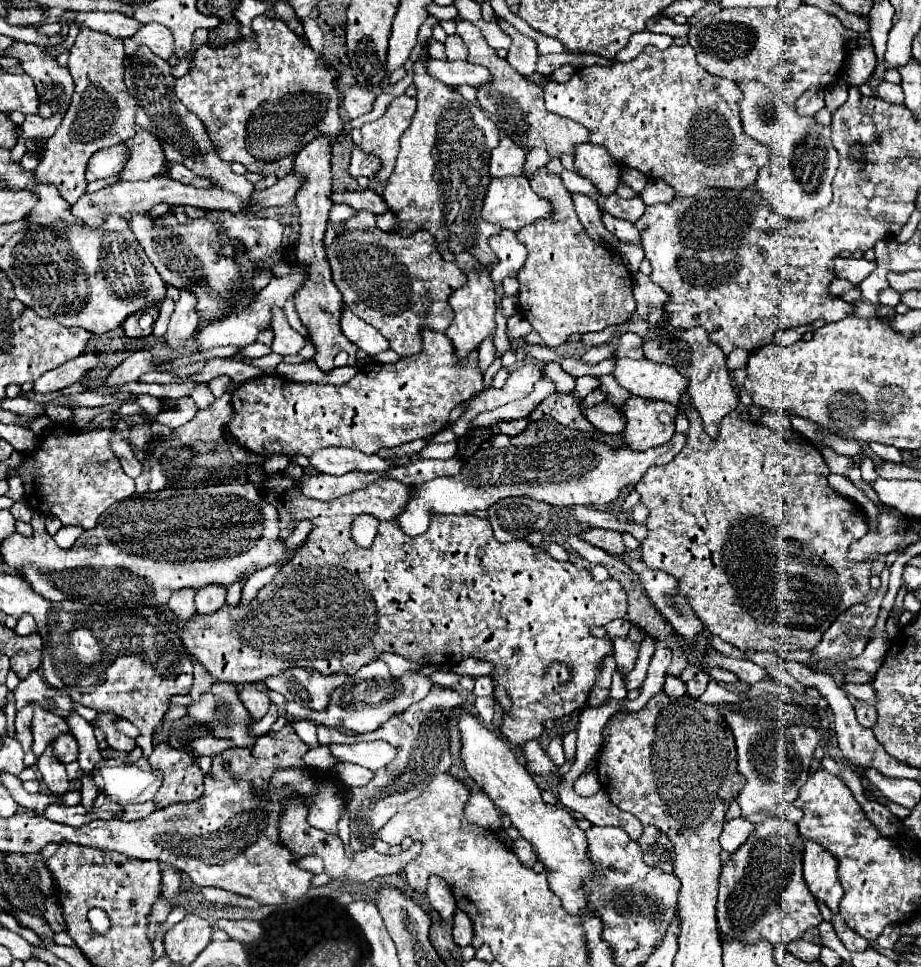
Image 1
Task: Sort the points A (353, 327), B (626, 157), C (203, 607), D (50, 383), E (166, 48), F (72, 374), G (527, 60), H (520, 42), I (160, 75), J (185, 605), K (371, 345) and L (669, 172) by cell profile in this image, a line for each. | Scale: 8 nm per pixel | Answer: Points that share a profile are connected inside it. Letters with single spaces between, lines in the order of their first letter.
A K
B L
C
D F
E
G H
I
J

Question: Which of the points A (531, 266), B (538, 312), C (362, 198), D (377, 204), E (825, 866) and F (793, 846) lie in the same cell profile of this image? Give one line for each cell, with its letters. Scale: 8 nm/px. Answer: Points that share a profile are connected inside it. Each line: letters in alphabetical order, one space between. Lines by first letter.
A B
C D
E
F

